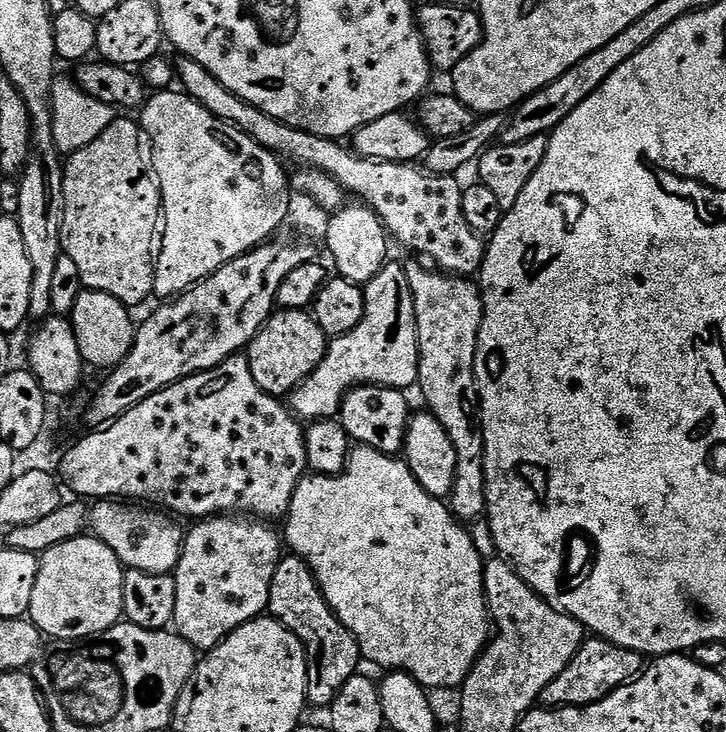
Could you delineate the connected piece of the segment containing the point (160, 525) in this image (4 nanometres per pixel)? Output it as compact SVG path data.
M112 498L95 501L90 508L91 535L110 546L125 569L137 568L150 574L172 574L176 571L186 532L175 522L171 515L163 511L137 506L132 502L117 502Z

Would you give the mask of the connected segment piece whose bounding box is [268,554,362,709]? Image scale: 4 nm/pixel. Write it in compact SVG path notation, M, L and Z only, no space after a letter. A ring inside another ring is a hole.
M288 554L278 562L270 582L268 612L302 642L308 656L308 704L327 709L338 690L346 686L351 676L357 675L359 668L356 667L362 664L362 657L354 634L350 634L334 610L330 610L310 566L301 556Z

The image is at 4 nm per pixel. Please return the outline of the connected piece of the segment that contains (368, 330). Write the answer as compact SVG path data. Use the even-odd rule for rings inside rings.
M385 263L380 273L364 289L364 313L362 322L346 334L329 339L328 349L318 362L318 366L290 393L290 411L293 416L304 422L314 420L331 420L339 417L340 407L347 392L365 384L375 384L378 388L399 388L408 390L420 379L420 343L416 337L416 311L414 298L410 294L410 282L406 278L406 267L403 263Z

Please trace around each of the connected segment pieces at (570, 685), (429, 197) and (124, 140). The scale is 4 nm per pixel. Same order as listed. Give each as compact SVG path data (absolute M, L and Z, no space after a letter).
M599 638L585 639L580 649L574 654L574 658L566 666L566 670L562 670L562 674L558 674L558 678L554 678L554 682L550 682L546 690L542 690L539 703L545 708L561 706L584 708L587 704L593 704L603 696L610 695L612 691L621 688L629 680L636 679L645 667L645 657L639 652L614 646Z
M180 54L175 57L174 76L179 87L203 108L210 110L210 114L222 122L233 124L263 148L269 148L285 161L301 160L301 165L330 174L330 178L343 186L345 193L352 195L353 192L356 195L353 197L375 210L376 217L383 222L395 243L397 240L429 256L433 260L431 263L441 272L465 278L475 277L479 273L480 265L484 262L486 240L474 230L474 226L470 226L470 222L466 222L466 214L462 214L464 188L456 181L455 175L431 172L428 167L416 162L399 164L366 158L352 151L347 143L283 124L281 120L270 118L270 114L258 110L258 106L238 98L238 94L226 90L226 86L222 86L222 82L218 82L218 78L214 78L214 74L202 66L202 62L194 62L194 58L189 56Z
M120 118L113 119L112 124L110 126L106 126L106 130L102 130L102 134L98 134L98 138L94 138L94 142L90 142L90 146L82 146L82 150L78 150L77 152L71 153L67 157L66 163L64 164L64 218L62 220L62 228L61 228L61 246L63 253L74 259L75 266L78 268L78 274L80 278L80 283L85 289L94 289L99 292L110 293L111 296L118 298L119 301L122 301L123 304L127 305L129 308L135 308L136 305L142 303L148 296L151 297L153 295L153 274L155 272L155 253L156 247L158 244L158 229L160 226L160 221L162 218L163 204L160 198L160 183L158 182L158 174L154 170L154 166L152 165L152 142L148 139L148 133L144 131L143 128L140 127L139 123L135 119L132 120L120 120Z

